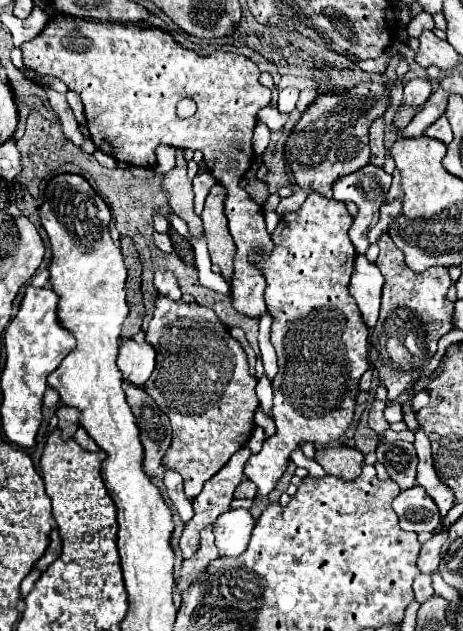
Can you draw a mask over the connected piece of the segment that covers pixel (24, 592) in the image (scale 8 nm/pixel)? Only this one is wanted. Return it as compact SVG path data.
M34 568L25 579L21 582L21 597L25 598L33 589L35 581L40 577L43 572Z

